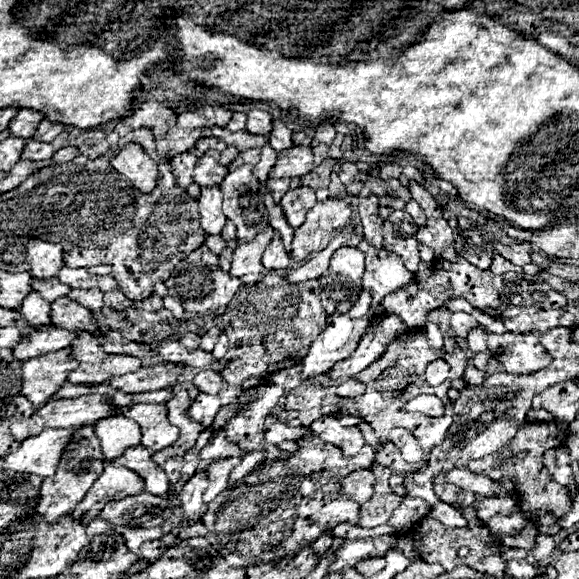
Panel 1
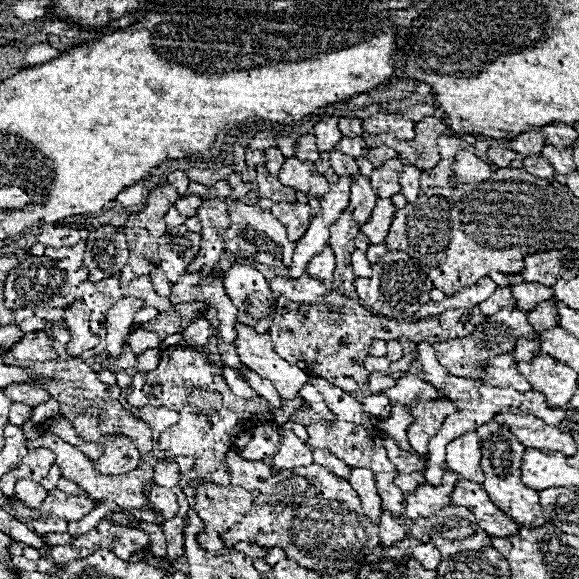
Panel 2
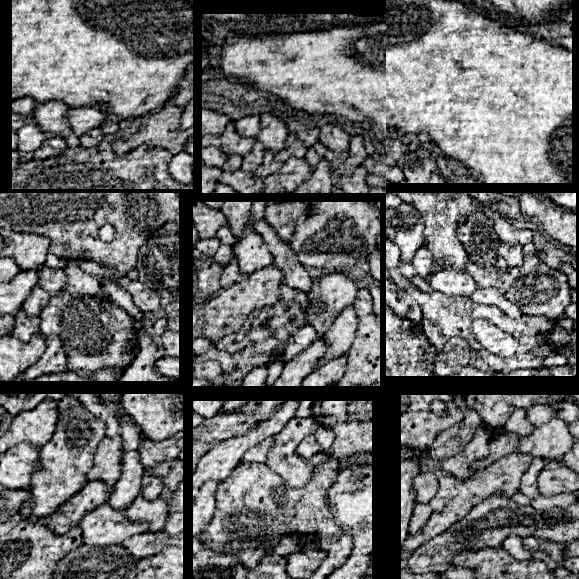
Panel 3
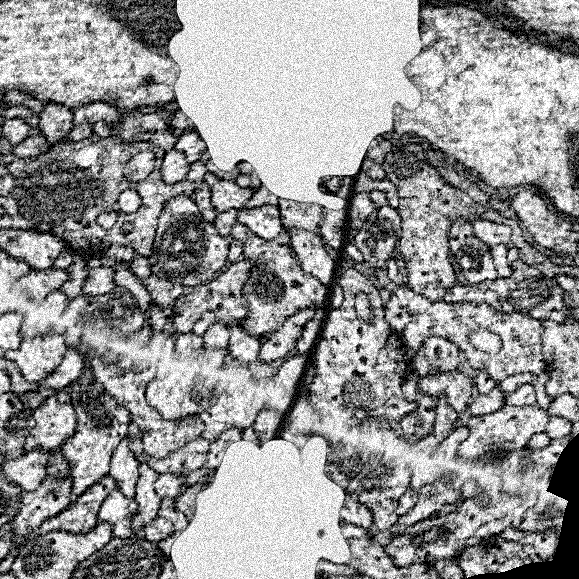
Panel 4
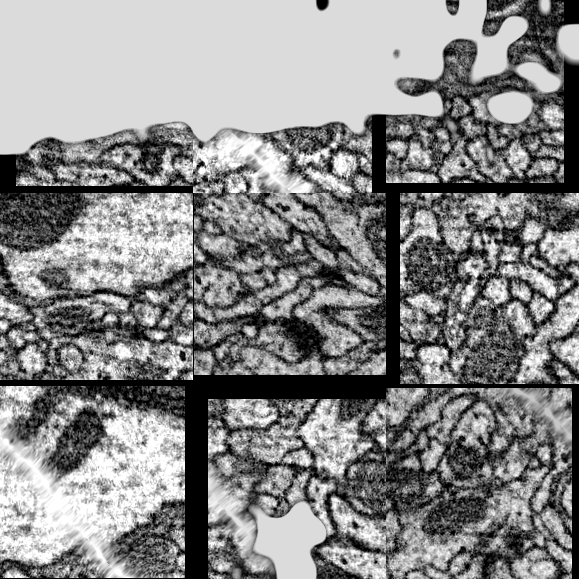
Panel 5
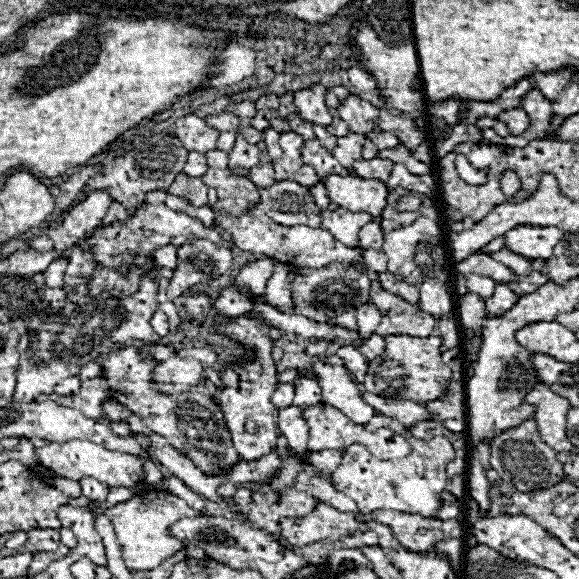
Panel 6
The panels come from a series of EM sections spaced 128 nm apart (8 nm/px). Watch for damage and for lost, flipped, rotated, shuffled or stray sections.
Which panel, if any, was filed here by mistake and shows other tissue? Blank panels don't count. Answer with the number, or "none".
none

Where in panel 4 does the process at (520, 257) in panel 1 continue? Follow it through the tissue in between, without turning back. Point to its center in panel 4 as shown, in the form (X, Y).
(493, 235)

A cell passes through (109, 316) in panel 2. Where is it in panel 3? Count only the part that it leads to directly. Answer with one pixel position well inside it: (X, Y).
(441, 205)

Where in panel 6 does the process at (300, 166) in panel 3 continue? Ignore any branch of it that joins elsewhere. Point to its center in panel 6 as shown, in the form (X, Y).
(315, 156)

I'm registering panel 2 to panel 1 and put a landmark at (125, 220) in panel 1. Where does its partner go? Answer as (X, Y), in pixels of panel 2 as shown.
(464, 230)

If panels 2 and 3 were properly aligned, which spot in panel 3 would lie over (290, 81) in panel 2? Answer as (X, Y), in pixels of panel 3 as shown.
(303, 83)

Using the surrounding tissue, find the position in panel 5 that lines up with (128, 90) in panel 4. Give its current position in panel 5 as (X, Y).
(81, 285)

